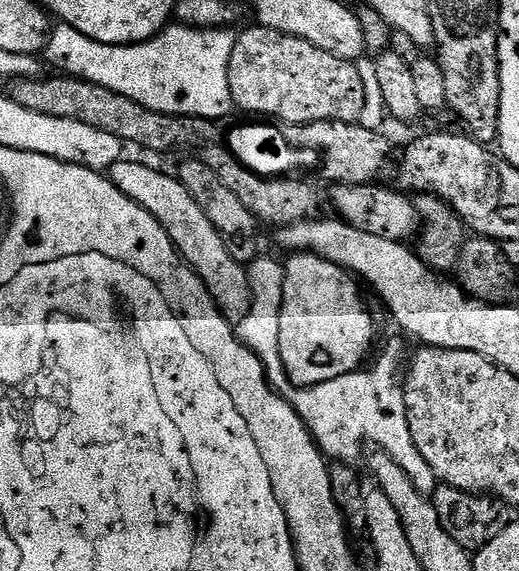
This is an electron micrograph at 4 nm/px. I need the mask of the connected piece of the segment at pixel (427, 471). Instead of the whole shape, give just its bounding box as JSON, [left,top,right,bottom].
[235,255,439,495]

